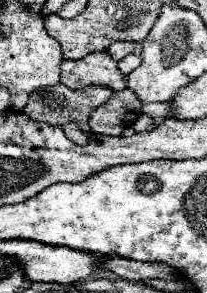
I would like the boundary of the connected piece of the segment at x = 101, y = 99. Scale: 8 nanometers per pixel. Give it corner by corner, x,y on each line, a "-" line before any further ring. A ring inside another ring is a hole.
53,85
53,87
41,87
31,93
29,103
25,105
23,113
31,117
33,121
43,121
47,125
65,125
69,121
79,121
81,129
91,135
91,129
87,125
89,115
97,109
97,105
103,105
113,95
113,89
107,89
105,85
87,85
83,89
67,89
65,85

